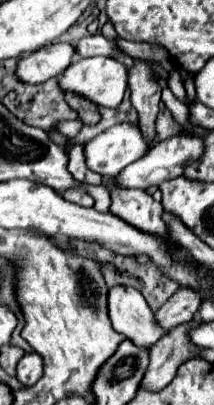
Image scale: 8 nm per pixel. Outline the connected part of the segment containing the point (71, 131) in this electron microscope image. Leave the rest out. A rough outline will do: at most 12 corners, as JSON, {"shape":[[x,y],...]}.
{"shape":[[60,121],[56,129],[74,139],[80,131],[80,121]]}

